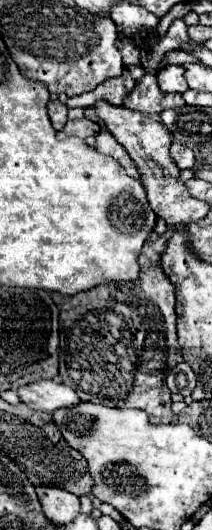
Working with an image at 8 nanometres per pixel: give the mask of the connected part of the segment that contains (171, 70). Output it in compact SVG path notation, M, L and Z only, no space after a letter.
M164 66L156 74L156 82L158 82L158 88L162 92L178 92L178 94L182 94L182 92L188 90L182 66Z

